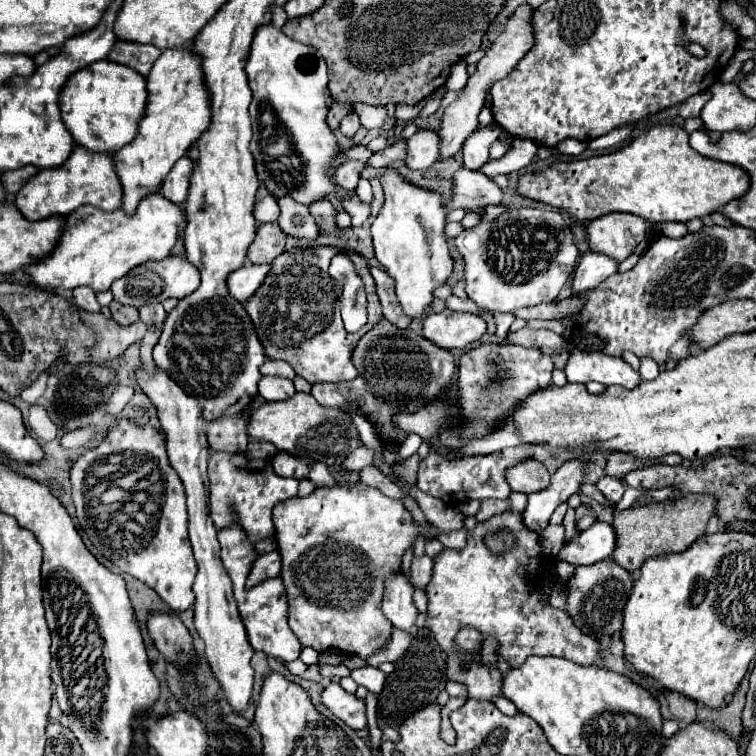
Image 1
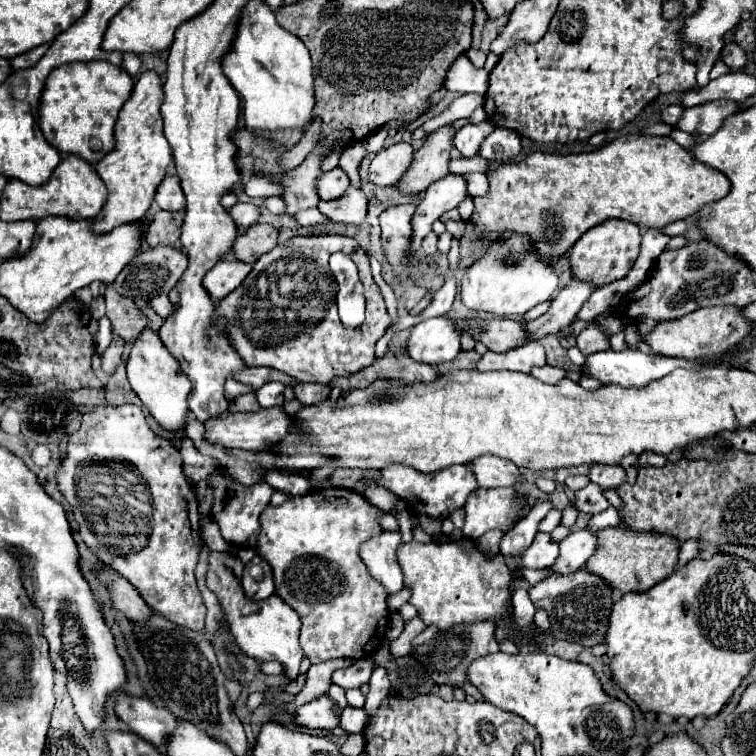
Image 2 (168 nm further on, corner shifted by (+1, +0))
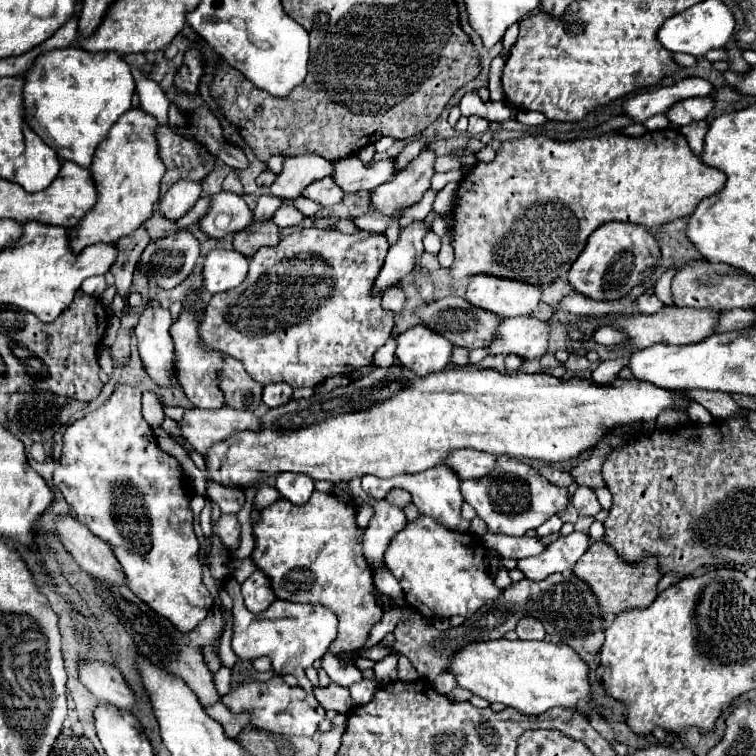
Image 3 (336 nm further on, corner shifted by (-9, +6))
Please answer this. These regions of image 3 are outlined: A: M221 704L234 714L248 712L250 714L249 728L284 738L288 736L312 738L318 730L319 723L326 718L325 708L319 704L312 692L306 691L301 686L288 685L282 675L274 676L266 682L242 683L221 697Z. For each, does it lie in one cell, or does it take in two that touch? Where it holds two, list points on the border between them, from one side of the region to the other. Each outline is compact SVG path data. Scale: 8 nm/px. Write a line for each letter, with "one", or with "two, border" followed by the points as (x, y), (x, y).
A: one

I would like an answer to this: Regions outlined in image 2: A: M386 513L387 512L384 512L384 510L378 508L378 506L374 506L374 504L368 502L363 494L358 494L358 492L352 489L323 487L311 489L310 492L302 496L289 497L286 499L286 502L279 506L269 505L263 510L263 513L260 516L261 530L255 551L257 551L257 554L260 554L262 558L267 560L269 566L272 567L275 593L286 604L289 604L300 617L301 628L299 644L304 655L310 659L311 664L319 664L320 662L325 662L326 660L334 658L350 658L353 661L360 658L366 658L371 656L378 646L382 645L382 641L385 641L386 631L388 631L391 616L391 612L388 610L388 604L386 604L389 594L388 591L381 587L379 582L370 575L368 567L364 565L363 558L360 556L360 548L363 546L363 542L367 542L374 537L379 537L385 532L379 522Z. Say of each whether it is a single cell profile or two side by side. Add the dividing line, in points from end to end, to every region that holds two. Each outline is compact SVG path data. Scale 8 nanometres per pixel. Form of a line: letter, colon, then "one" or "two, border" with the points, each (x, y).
A: one

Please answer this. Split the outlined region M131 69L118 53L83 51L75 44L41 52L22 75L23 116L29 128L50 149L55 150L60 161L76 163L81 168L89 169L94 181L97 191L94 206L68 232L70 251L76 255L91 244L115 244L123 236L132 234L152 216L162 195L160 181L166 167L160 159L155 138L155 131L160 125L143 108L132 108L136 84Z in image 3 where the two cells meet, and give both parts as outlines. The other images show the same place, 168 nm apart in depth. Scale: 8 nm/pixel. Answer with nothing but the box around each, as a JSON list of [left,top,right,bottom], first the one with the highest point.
[[22,44,136,169],[68,108,166,254]]

